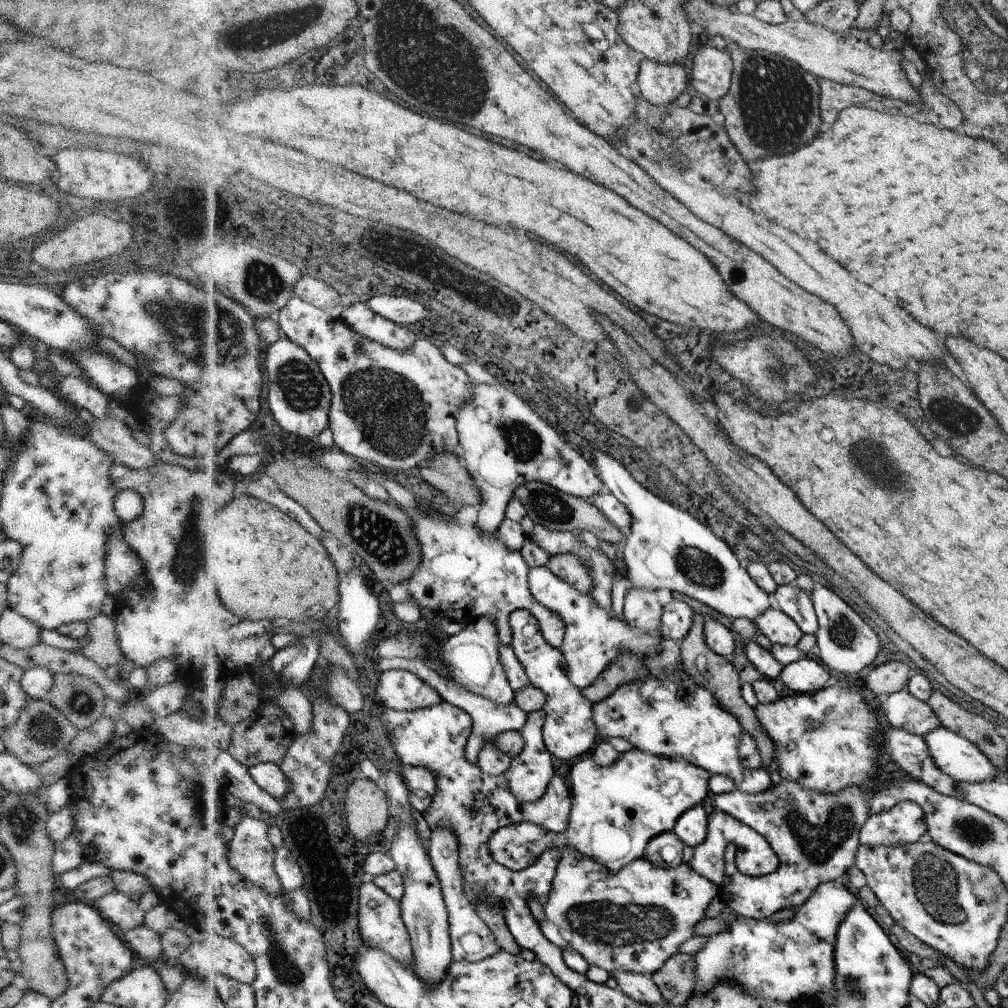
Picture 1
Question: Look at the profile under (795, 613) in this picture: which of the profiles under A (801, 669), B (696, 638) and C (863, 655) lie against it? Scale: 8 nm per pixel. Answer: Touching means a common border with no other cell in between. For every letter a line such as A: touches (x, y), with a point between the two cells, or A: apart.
A: apart
B: apart
C: touches (814, 612)

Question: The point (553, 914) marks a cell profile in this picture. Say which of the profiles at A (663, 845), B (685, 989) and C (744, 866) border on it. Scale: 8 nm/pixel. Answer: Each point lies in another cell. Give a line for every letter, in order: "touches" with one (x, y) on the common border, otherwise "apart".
A: touches (658, 865)
B: touches (663, 964)
C: touches (703, 875)

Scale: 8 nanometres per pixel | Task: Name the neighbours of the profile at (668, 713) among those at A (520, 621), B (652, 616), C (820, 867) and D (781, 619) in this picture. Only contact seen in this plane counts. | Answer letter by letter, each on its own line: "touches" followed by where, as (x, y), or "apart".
A: touches (593, 722)
B: apart
C: touches (752, 793)
D: apart

